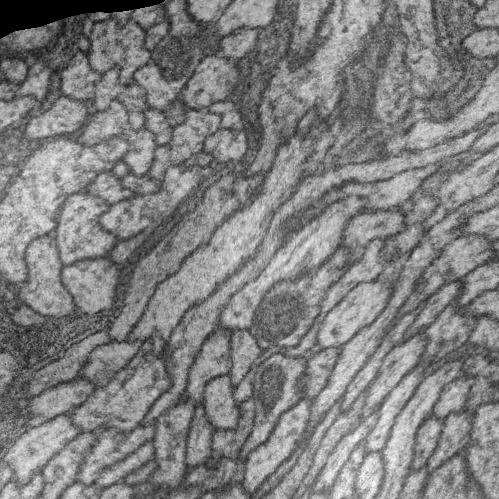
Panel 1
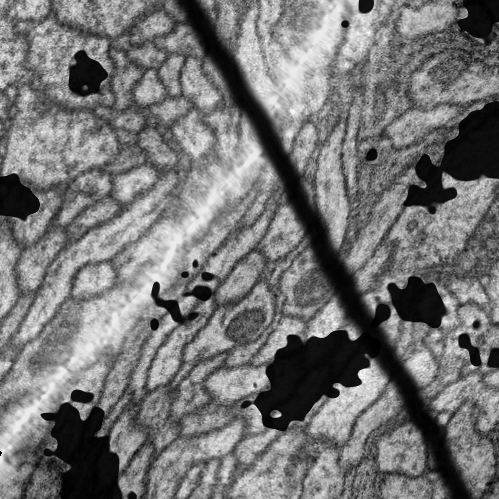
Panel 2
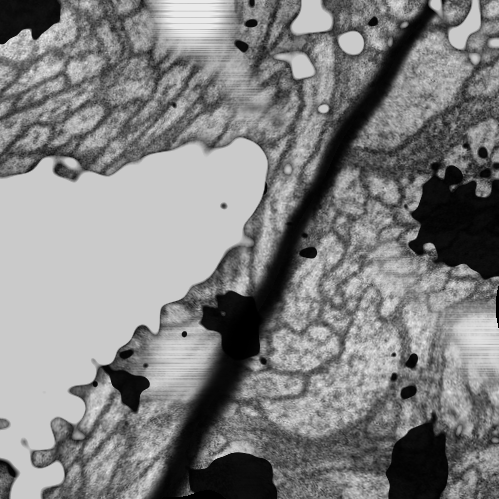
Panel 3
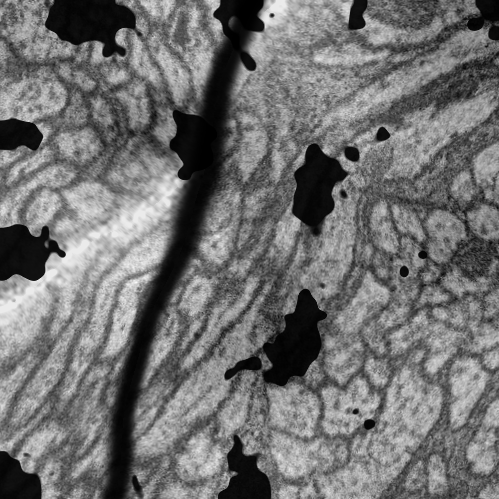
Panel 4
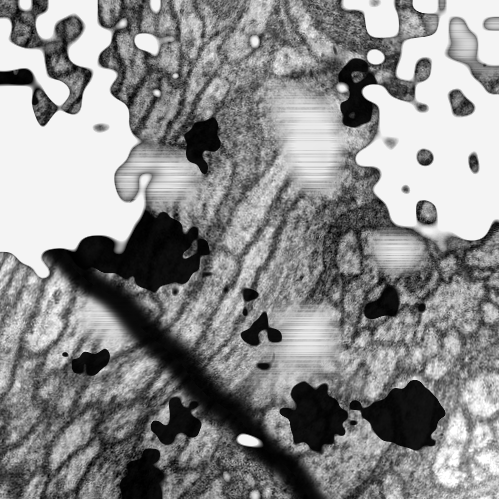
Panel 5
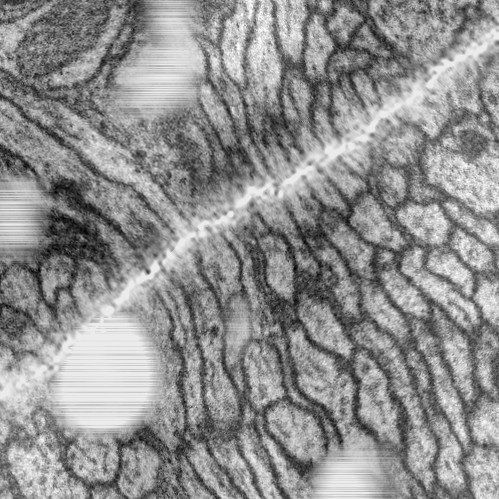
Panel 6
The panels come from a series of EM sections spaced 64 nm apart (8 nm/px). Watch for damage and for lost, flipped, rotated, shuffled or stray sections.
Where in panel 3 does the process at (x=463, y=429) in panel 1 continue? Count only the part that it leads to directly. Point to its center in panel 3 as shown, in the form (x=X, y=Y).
(x=54, y=64)

